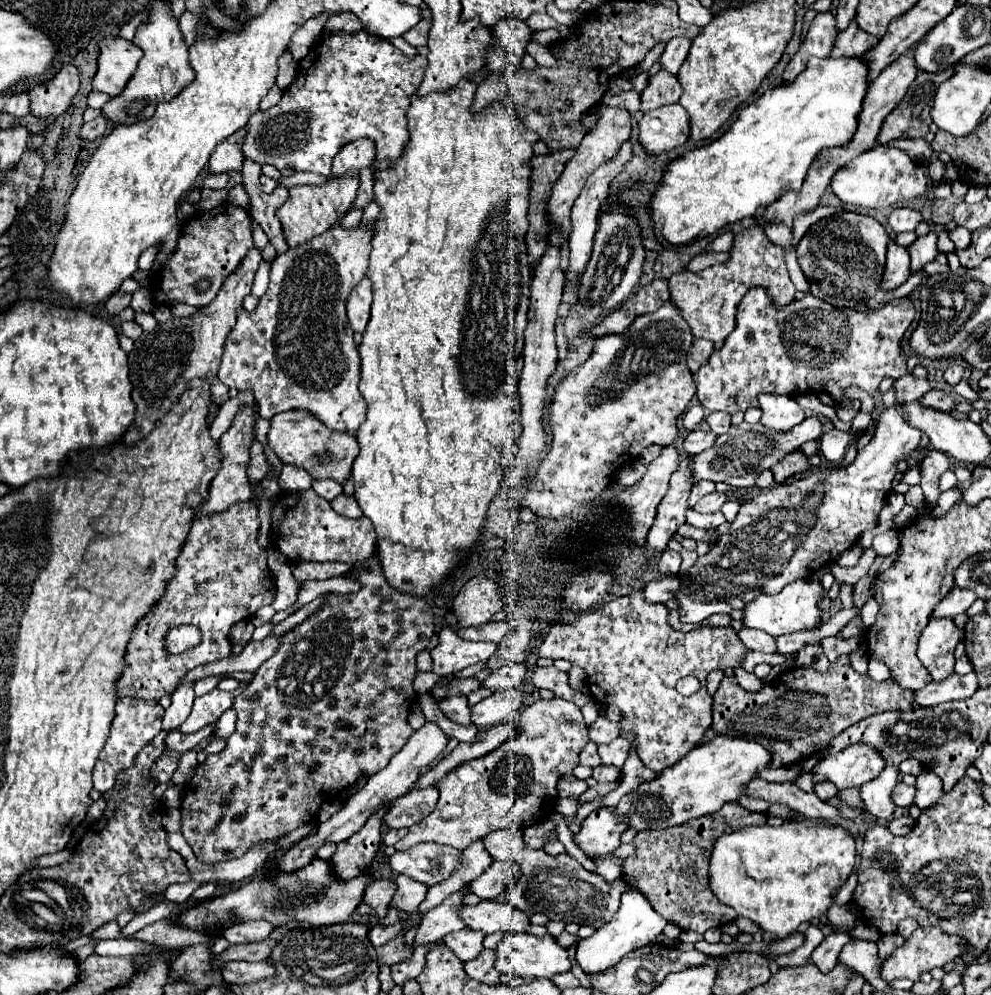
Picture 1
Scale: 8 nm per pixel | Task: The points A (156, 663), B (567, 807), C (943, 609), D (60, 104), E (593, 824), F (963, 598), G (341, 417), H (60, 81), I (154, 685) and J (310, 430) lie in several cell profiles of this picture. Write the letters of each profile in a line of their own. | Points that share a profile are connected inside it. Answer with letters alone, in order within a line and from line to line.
A I
B
C F
D H
E
G
J

